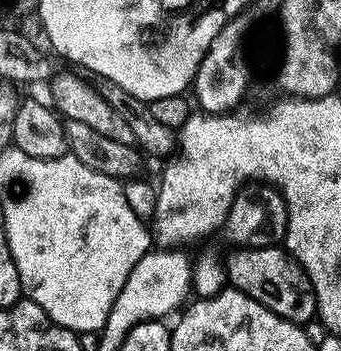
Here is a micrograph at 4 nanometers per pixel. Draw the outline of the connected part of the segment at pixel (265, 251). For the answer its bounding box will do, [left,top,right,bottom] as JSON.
[224,244,317,324]

